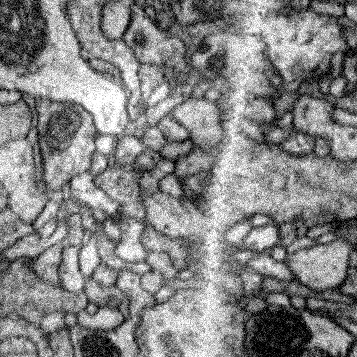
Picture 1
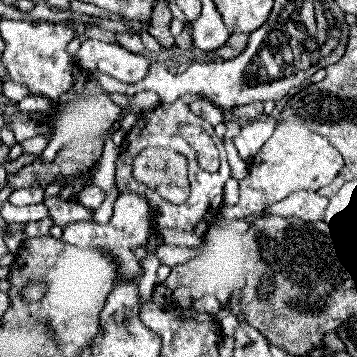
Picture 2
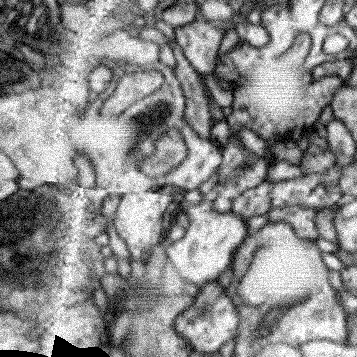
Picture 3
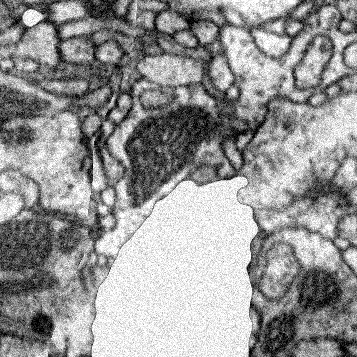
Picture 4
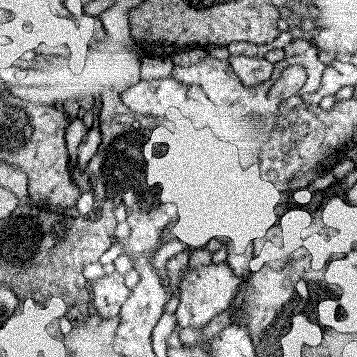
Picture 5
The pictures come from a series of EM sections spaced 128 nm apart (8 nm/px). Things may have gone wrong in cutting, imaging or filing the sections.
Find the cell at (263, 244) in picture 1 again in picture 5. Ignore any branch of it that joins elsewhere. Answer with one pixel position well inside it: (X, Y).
(207, 291)

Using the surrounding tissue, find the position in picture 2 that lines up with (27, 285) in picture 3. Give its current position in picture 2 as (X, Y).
(298, 307)

